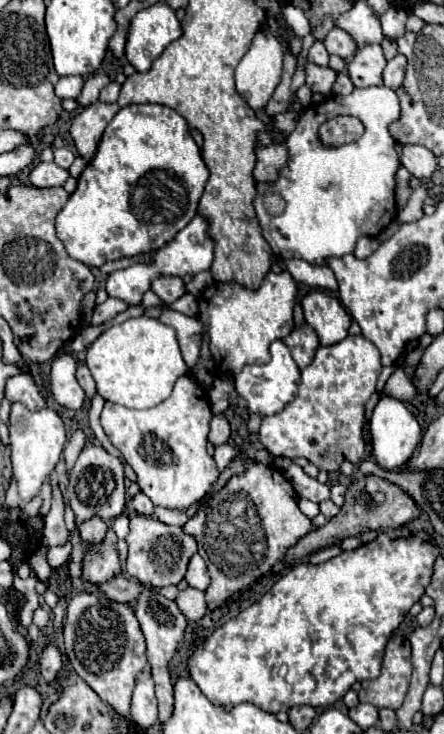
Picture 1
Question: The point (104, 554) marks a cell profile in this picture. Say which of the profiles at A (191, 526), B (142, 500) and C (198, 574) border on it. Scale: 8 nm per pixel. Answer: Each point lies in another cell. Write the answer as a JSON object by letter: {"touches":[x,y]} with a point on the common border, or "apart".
{"A":"apart","B":"apart","C":"apart"}

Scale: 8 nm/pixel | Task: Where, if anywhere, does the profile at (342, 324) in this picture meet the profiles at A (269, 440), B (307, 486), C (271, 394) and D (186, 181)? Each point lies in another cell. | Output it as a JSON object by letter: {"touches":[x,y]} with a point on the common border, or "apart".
{"A":{"touches":[335,343]},"B":"apart","C":"apart","D":"apart"}

